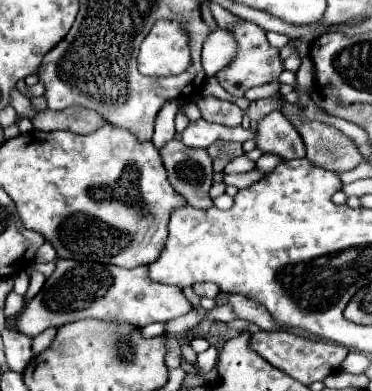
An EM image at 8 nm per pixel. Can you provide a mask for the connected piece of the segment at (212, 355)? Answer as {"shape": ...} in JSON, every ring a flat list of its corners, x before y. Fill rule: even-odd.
{"shape":[[210,346,206,352,198,354,198,360,202,360,202,364,204,364,204,366,200,366,200,364,198,364,198,368,200,368,202,372,210,372,210,370,216,366,216,360,218,360,218,350,216,350,214,346]]}

